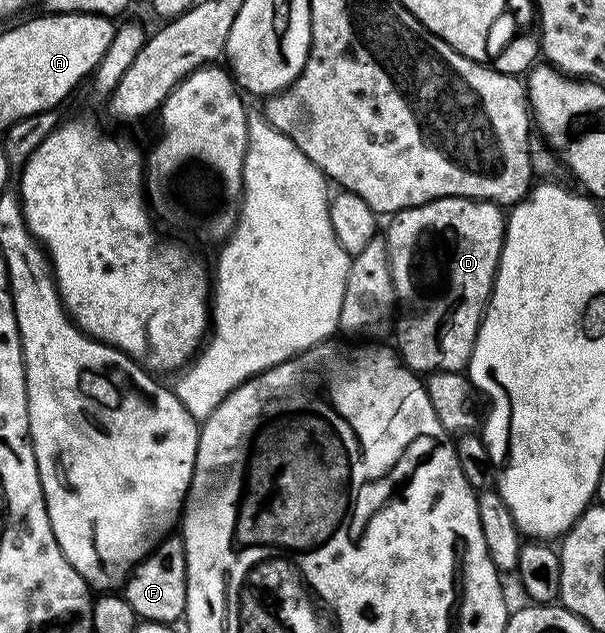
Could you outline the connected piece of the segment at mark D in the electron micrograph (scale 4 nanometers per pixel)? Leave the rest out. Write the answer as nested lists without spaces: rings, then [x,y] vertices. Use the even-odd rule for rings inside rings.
[[[439,198],[433,202],[427,202],[421,206],[415,206],[409,210],[399,210],[397,214],[391,215],[386,233],[388,243],[388,263],[392,269],[392,283],[396,289],[396,301],[399,309],[404,309],[404,339],[401,340],[399,357],[409,370],[420,376],[427,376],[436,370],[459,370],[467,367],[472,349],[476,343],[476,333],[480,330],[480,322],[484,318],[484,308],[492,296],[492,285],[496,279],[496,269],[500,263],[500,253],[504,247],[504,227],[506,225],[506,214],[495,202],[482,202],[478,198]]]

